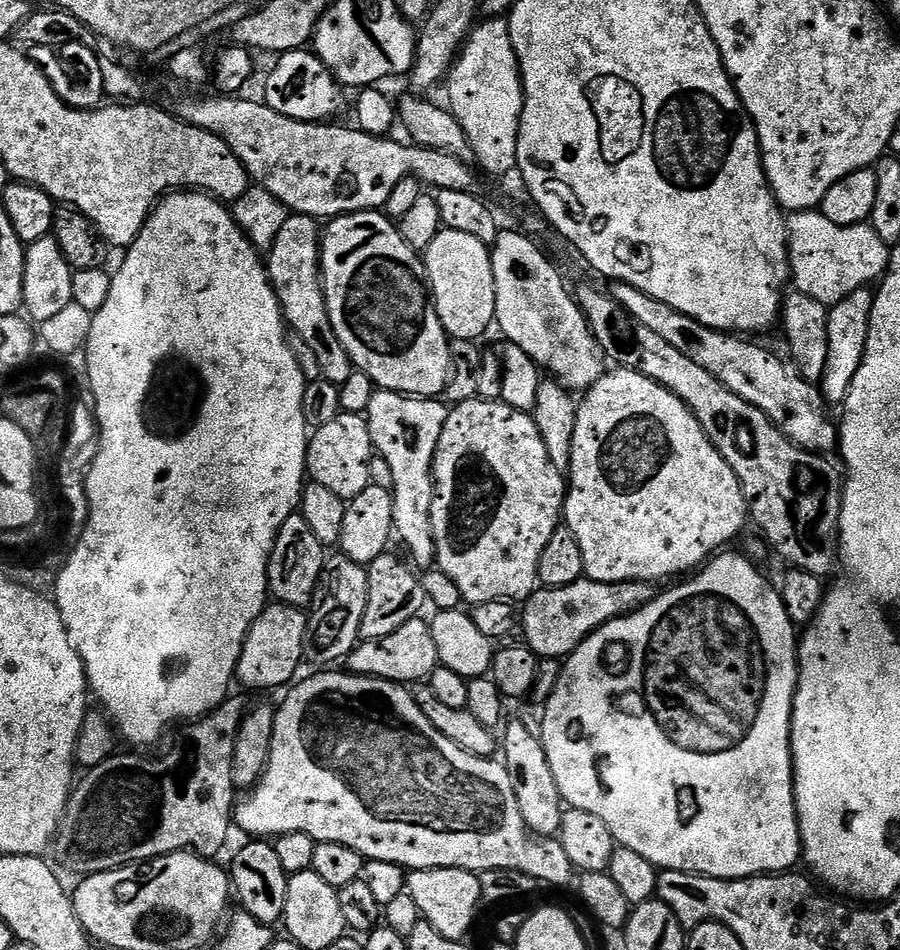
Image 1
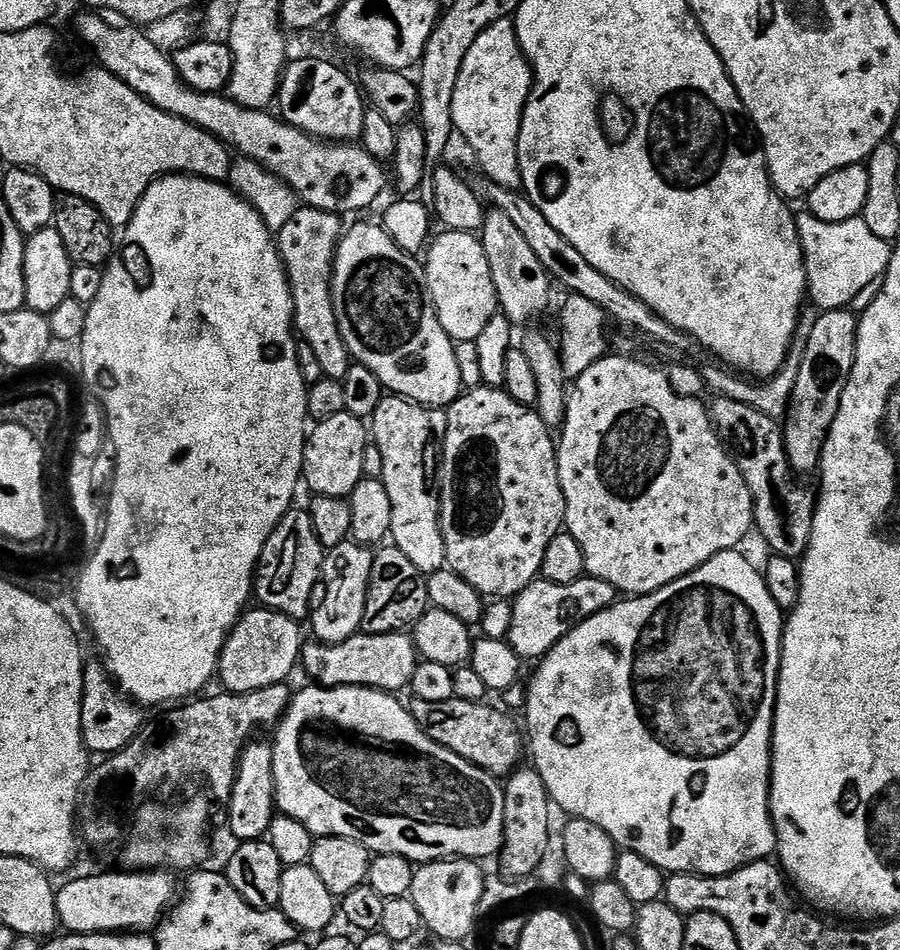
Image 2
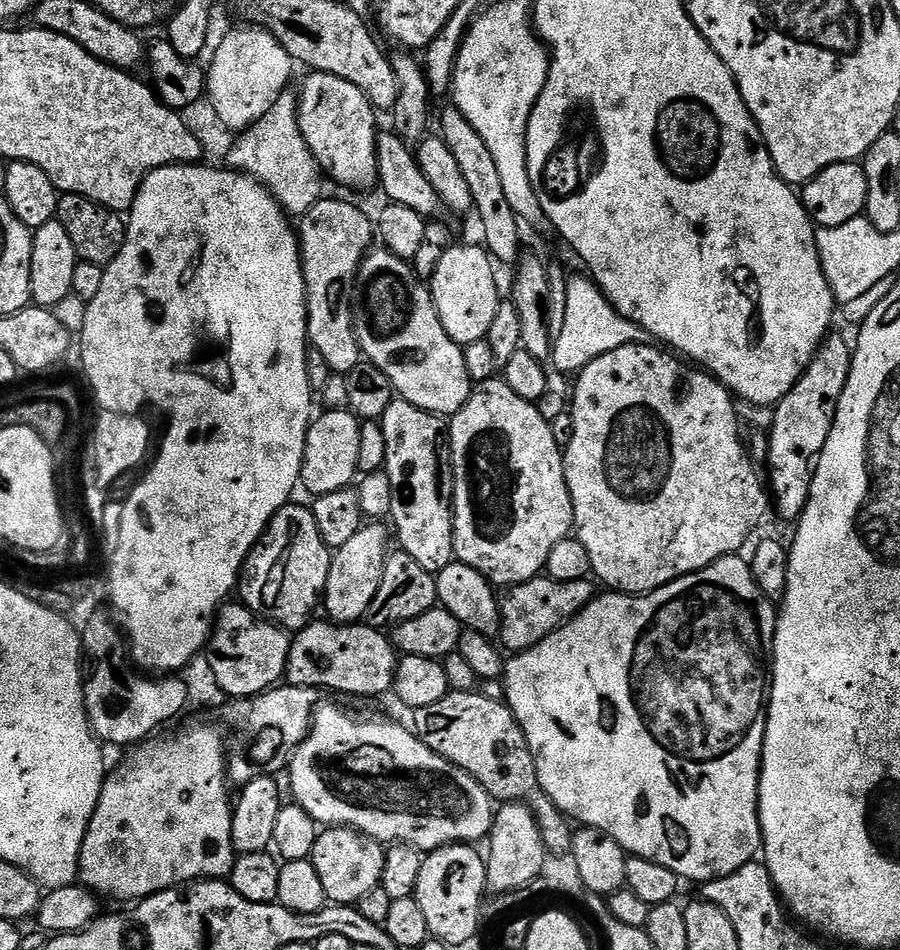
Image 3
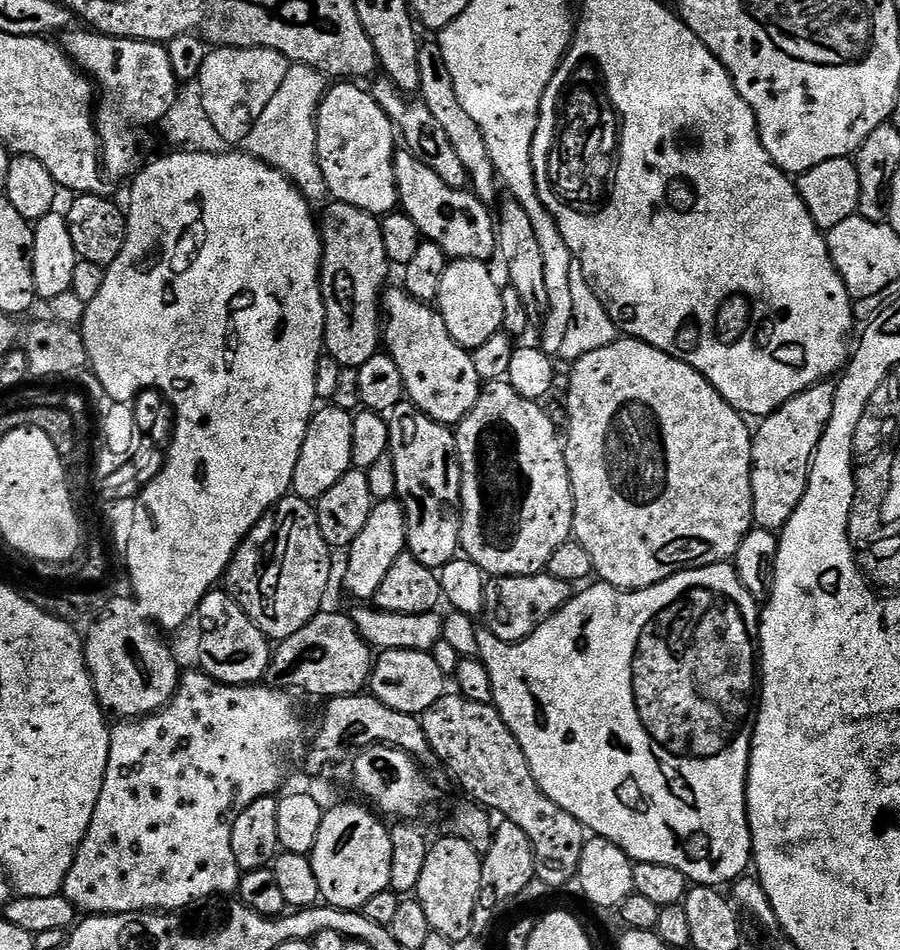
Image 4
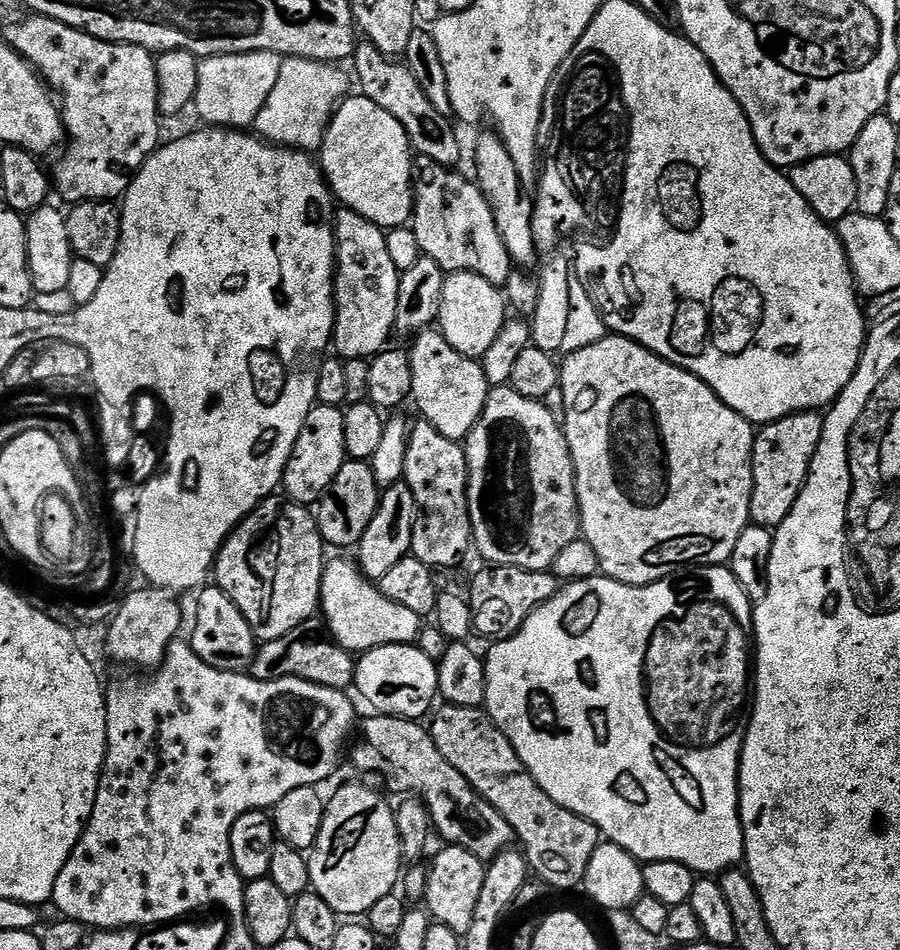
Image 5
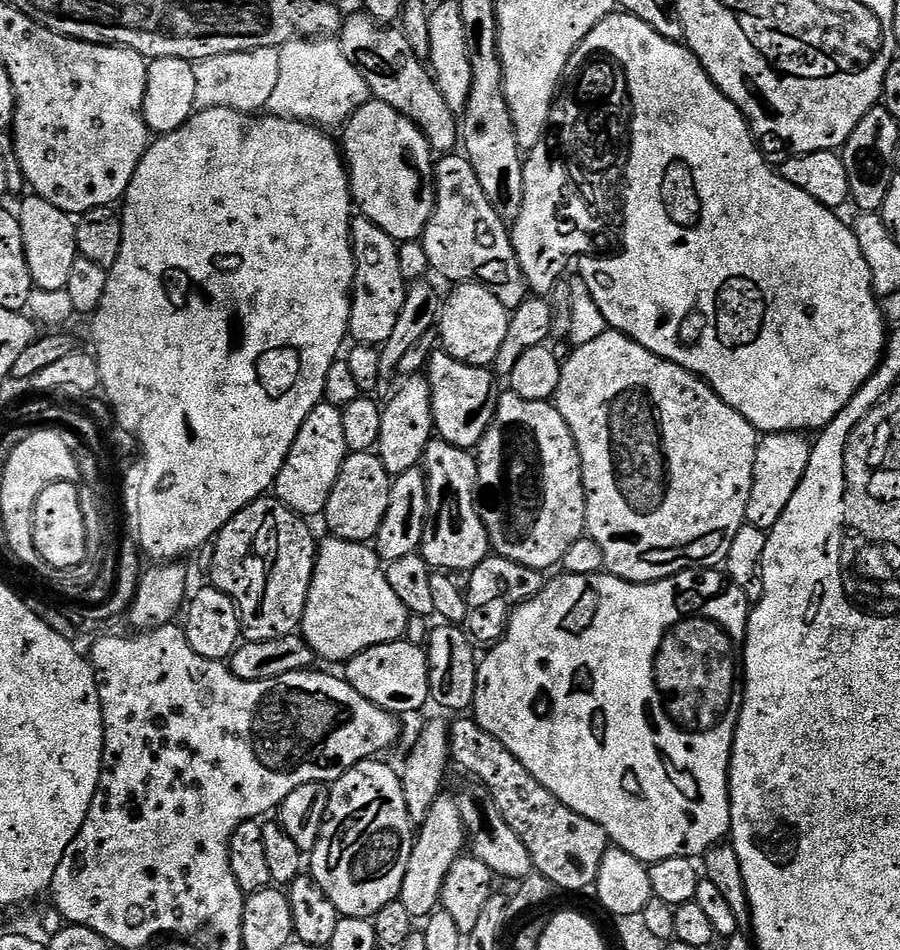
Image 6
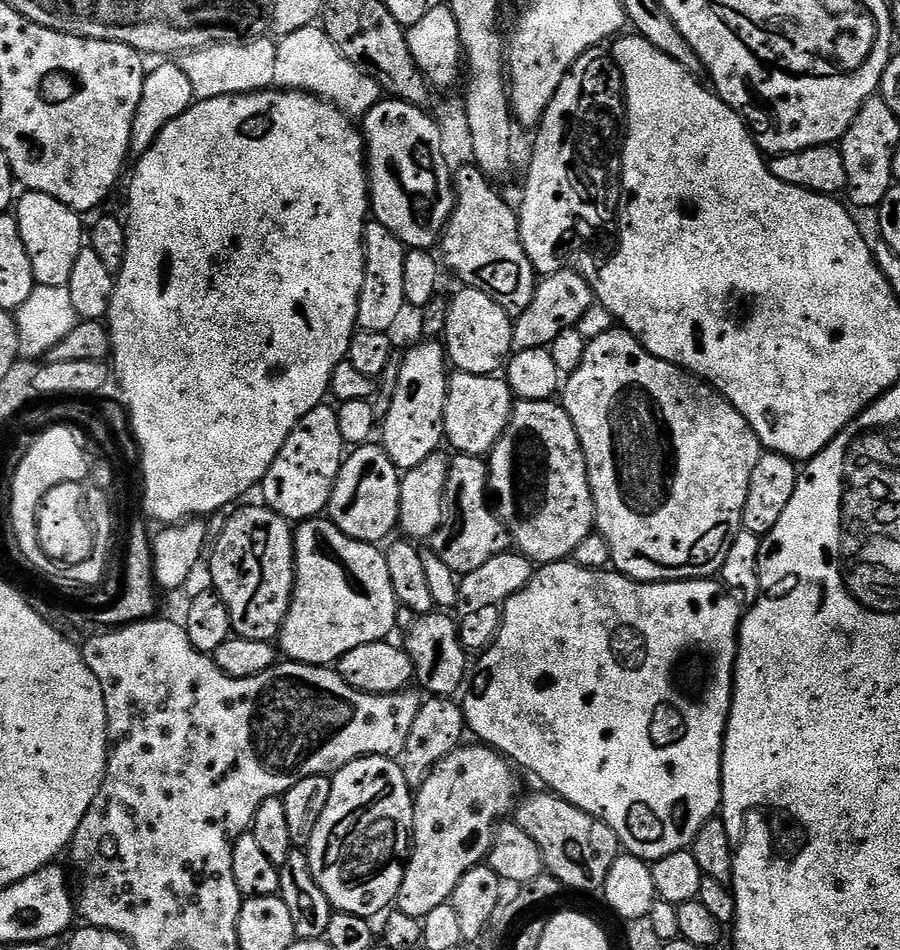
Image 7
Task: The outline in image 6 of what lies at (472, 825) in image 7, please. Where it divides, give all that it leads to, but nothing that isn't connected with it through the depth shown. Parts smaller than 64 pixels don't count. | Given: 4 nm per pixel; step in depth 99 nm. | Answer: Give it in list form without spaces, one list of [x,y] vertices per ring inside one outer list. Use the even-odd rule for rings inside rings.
[[[442,794],[434,802],[434,806],[430,806],[430,814],[415,833],[410,866],[406,870],[406,878],[402,878],[402,890],[398,899],[402,906],[406,906],[406,910],[410,910],[412,917],[427,918],[437,911],[446,876],[465,852],[466,829],[461,805],[455,804],[448,794]]]

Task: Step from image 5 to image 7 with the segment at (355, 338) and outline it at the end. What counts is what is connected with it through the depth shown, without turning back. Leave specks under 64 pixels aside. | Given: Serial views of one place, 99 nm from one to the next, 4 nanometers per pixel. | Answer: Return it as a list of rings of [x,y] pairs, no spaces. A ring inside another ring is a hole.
[[[375,222],[364,225],[364,277],[356,319],[359,331],[391,333],[392,327],[399,322],[406,309],[404,267],[408,251],[397,236],[386,230],[386,226]]]

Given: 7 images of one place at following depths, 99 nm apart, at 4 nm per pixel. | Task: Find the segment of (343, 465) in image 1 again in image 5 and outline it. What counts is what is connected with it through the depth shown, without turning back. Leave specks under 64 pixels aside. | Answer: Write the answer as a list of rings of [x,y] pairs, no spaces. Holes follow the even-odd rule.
[[[317,403],[310,410],[310,414],[306,414],[306,422],[302,422],[302,434],[298,434],[298,442],[294,442],[290,462],[284,471],[283,495],[298,504],[315,505],[334,482],[334,474],[342,470],[345,459],[346,430],[343,411],[334,406]]]

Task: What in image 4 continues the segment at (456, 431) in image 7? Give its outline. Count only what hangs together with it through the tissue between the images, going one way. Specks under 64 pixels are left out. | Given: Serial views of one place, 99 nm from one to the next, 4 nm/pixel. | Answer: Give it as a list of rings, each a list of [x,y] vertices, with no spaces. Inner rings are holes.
[[[403,287],[391,288],[382,296],[382,312],[386,317],[382,324],[382,344],[402,373],[407,399],[439,424],[455,426],[466,418],[466,414],[470,414],[470,410],[474,410],[474,402],[478,402],[480,397],[482,381],[478,378],[478,370],[474,370],[471,351],[454,342],[450,330],[446,330],[446,322],[435,307],[415,300]]]

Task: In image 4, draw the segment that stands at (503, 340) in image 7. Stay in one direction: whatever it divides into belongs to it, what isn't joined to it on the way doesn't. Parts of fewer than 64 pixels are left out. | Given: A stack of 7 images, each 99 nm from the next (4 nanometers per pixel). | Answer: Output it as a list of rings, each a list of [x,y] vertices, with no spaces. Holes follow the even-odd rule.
[[[452,260],[447,265],[445,272],[440,278],[440,292],[438,297],[438,311],[440,317],[446,322],[446,330],[463,348],[469,350],[482,346],[482,342],[494,338],[494,334],[504,327],[502,322],[502,288],[496,285],[496,280],[492,277],[489,265],[482,260]]]

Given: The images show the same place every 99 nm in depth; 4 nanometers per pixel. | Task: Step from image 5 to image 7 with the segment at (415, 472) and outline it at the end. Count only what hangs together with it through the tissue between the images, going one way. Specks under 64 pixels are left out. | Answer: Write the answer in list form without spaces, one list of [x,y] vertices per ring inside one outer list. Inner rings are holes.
[[[456,454],[451,457],[452,465],[450,466],[450,474],[446,478],[446,490],[444,491],[444,510],[446,513],[446,523],[438,526],[438,530],[432,536],[430,541],[431,551],[438,554],[438,558],[442,558],[442,562],[446,562],[446,566],[450,566],[450,570],[459,574],[461,577],[470,575],[474,570],[478,570],[478,566],[486,566],[486,562],[490,562],[490,558],[494,558],[498,554],[509,551],[510,537],[507,528],[500,521],[500,517],[496,515],[495,511],[490,507],[490,497],[486,491],[488,486],[488,466],[487,463],[479,456],[465,456],[463,454]]]

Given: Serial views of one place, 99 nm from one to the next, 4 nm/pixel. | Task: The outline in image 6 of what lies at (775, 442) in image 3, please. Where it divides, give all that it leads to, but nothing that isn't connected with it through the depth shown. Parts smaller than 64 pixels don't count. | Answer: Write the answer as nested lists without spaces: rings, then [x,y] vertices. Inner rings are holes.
[[[770,432],[759,437],[754,458],[754,482],[750,486],[750,502],[746,506],[745,521],[758,530],[769,533],[772,527],[782,518],[794,490],[806,474],[810,462],[812,444],[807,435],[799,432]]]

